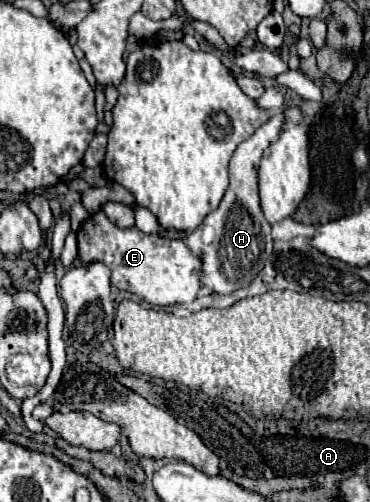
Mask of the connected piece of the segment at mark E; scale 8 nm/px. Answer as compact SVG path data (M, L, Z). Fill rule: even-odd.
M103 210L91 214L77 230L77 248L81 264L101 262L111 270L111 284L119 290L137 294L151 306L189 304L197 298L201 288L201 260L189 254L181 240L169 240L155 234L145 234L137 226L119 228Z

